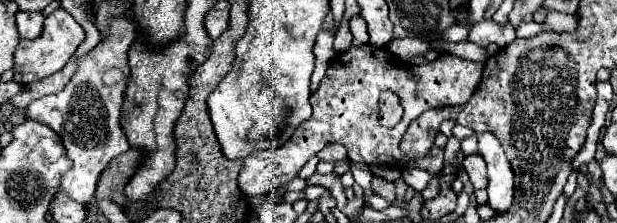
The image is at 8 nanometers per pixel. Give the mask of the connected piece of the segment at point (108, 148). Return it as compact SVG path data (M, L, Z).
M125 16L111 20L107 40L97 44L85 58L79 60L77 74L71 78L65 90L33 100L25 112L29 118L47 124L59 134L67 150L67 158L73 162L71 170L67 170L67 174L63 174L61 178L61 188L75 202L87 204L93 198L95 184L101 172L111 162L111 158L129 150L127 136L121 128L121 106L125 98L127 80L131 74L127 64L129 62L127 52L135 42L135 38L137 38L135 26L127 22Z

